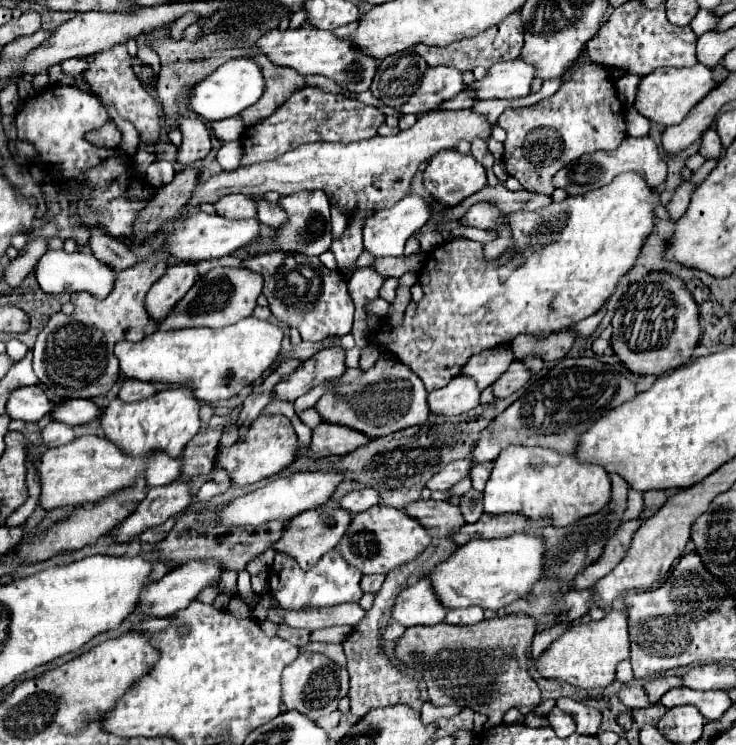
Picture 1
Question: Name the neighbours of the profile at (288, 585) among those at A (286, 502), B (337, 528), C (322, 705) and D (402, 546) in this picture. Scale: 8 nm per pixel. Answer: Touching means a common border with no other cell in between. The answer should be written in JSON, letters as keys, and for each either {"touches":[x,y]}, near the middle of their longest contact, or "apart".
{"A":"apart","B":{"touches":[299,564]},"C":"apart","D":{"touches":[347,562]}}

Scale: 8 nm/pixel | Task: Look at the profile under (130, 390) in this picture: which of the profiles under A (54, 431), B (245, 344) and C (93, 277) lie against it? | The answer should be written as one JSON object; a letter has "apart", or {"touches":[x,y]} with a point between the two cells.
{"A":"apart","B":{"touches":[138,379]},"C":"apart"}

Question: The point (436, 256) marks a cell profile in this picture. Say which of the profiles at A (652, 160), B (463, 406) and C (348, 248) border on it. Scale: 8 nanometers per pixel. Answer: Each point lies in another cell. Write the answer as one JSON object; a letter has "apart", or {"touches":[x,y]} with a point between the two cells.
{"A":{"touches":[613,179]},"B":{"touches":[442,387]},"C":"apart"}

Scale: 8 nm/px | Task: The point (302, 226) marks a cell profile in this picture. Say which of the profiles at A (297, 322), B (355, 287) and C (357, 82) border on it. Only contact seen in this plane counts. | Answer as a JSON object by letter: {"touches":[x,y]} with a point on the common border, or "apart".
{"A":{"touches":[297,253]},"B":"apart","C":"apart"}

